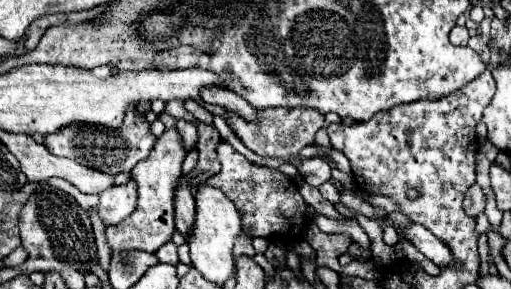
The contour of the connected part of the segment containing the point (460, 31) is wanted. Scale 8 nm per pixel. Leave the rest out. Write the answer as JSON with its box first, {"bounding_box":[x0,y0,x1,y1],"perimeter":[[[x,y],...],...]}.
{"bounding_box":[449,26,469,46],"perimeter":[[[453,26],[449,38],[451,38],[451,44],[455,44],[455,46],[467,46],[467,40],[469,40],[467,28],[465,26]]]}

